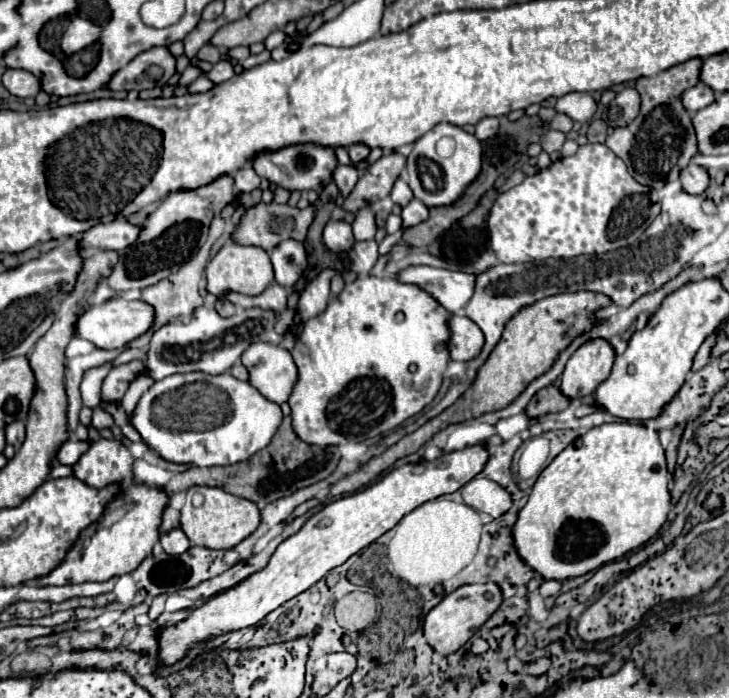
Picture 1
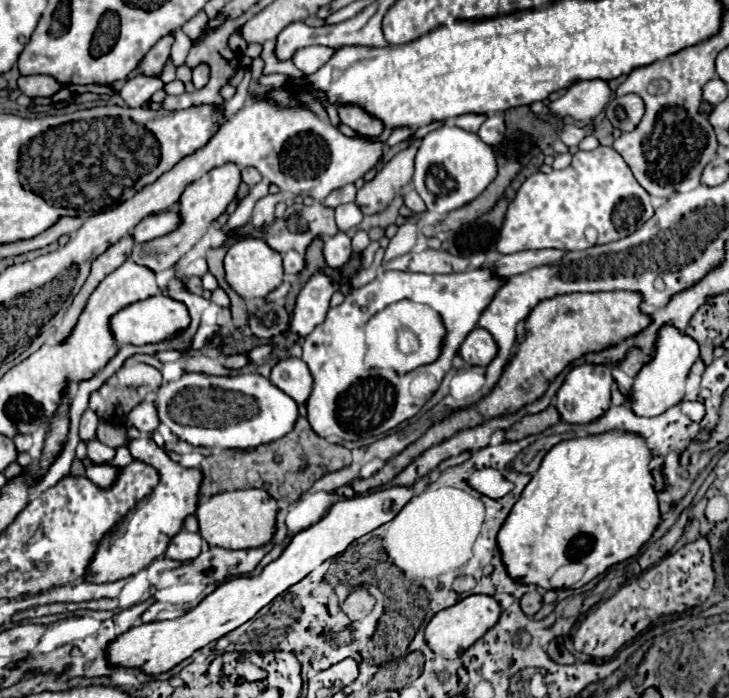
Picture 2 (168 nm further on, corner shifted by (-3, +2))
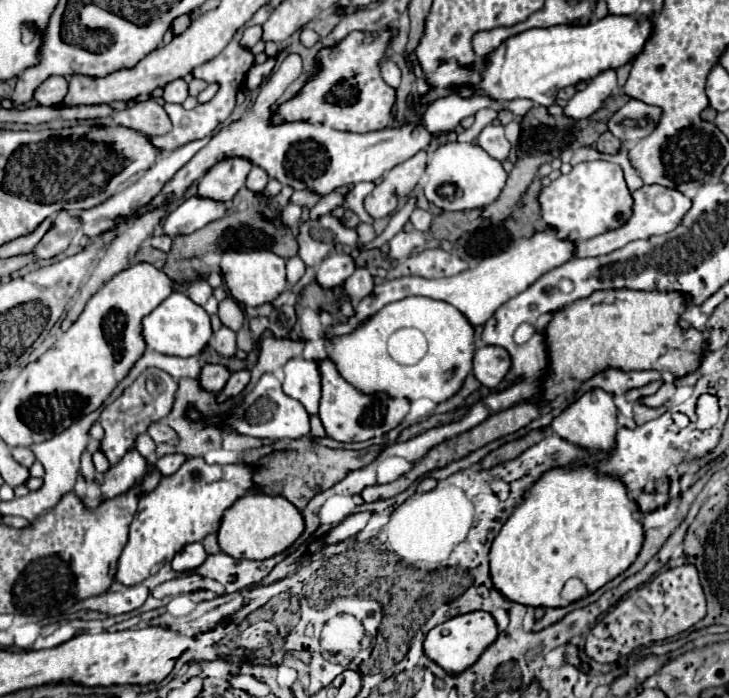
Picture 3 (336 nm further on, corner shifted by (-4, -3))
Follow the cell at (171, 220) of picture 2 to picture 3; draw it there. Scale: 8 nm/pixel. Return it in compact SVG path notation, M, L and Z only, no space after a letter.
M191 196L187 200L183 200L177 208L173 208L169 212L169 216L165 216L165 222L161 224L161 234L169 236L169 238L189 236L189 234L201 230L203 226L207 226L209 222L223 218L225 208L227 206L221 202Z

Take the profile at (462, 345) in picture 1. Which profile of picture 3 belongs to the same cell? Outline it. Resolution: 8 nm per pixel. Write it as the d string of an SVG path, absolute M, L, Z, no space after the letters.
M481 346L473 356L473 376L487 388L497 388L511 368L511 358L501 346Z

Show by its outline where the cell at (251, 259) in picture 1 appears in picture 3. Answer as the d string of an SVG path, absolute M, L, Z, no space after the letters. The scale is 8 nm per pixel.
M245 250L245 252L225 252L220 264L225 286L229 294L243 306L255 308L275 300L287 286L285 280L285 260L269 250Z

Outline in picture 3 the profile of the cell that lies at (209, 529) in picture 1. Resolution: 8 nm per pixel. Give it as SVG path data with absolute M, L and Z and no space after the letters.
M247 492L223 514L217 530L217 542L221 550L233 558L265 560L289 548L301 536L301 532L303 516L289 500L285 500L283 496Z

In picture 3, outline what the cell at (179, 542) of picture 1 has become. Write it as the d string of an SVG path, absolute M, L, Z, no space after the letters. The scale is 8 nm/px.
M193 542L175 554L175 558L171 560L171 566L175 572L191 572L191 570L199 568L205 562L205 558L207 558L207 554L203 550L203 544Z

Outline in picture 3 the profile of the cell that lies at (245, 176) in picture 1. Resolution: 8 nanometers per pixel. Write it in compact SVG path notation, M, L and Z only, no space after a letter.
M253 166L251 172L249 172L249 178L247 178L247 188L253 190L253 192L263 192L265 186L267 186L267 174L259 168L259 166Z

